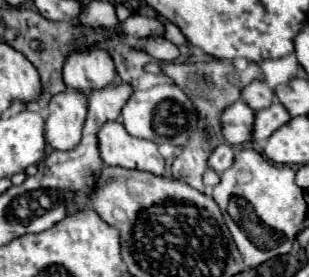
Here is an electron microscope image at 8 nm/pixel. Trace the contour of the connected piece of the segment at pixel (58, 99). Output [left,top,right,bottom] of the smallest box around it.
[46,90,86,150]

